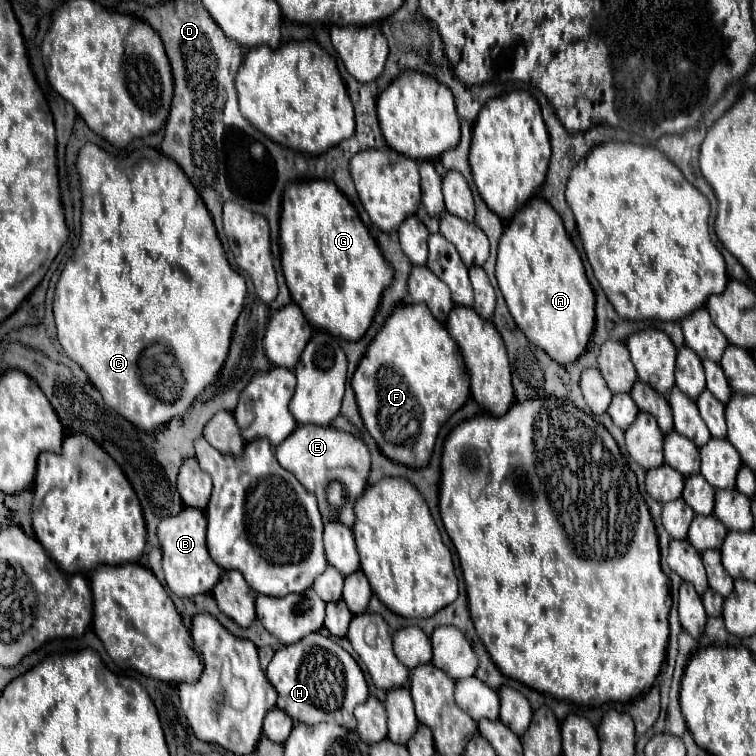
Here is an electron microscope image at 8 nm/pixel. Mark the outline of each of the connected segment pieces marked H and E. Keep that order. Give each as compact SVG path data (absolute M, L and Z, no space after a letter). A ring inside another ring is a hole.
M310 633L298 643L280 647L266 669L266 677L278 691L278 707L294 721L306 725L330 721L342 727L354 727L354 707L368 699L364 671L356 659L320 633Z
M298 425L294 433L276 447L278 463L294 473L306 491L314 493L318 499L318 509L326 521L340 521L348 527L354 523L354 503L366 487L366 477L370 471L370 453L364 441L356 439L350 433L338 431L334 427L316 427L316 425ZM330 483L342 485L342 495L338 507L328 501Z

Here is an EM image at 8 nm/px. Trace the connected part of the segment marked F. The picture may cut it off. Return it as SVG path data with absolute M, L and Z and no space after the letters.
M408 303L406 307L394 307L394 311L390 311L352 377L352 389L356 393L364 425L378 443L380 451L396 463L424 467L434 451L438 429L468 399L470 379L462 371L462 359L460 353L456 353L456 341L448 335L446 327L438 323L434 315L430 315L430 309L422 307L422 303Z

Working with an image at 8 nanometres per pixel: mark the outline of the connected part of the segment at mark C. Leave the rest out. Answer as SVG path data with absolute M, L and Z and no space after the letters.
M88 143L80 149L76 159L76 169L80 175L80 187L82 187L82 233L80 243L70 261L66 263L58 283L56 283L56 295L54 295L54 319L58 329L58 341L66 355L76 361L88 375L88 379L98 387L106 403L118 411L124 419L138 425L140 429L152 433L158 425L168 423L172 417L182 415L190 403L218 377L224 359L228 355L230 347L230 335L234 329L234 323L242 311L244 299L246 299L246 281L240 273L230 269L230 263L224 255L222 243L216 235L212 217L202 203L200 195L192 187L190 179L182 175L182 169L178 163L162 155L160 151L142 147L127 159L118 159L110 155L108 151L100 149L94 143Z

